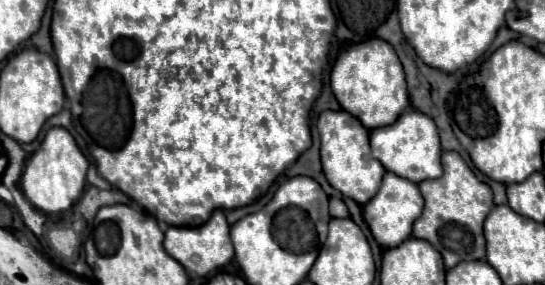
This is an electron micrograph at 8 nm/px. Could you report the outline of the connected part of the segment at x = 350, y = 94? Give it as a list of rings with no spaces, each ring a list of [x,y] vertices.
[[[371,38],[349,46],[339,54],[331,70],[331,88],[343,110],[361,118],[363,126],[373,130],[377,126],[387,126],[409,106],[407,78],[405,70],[393,50],[393,46],[383,38]]]

